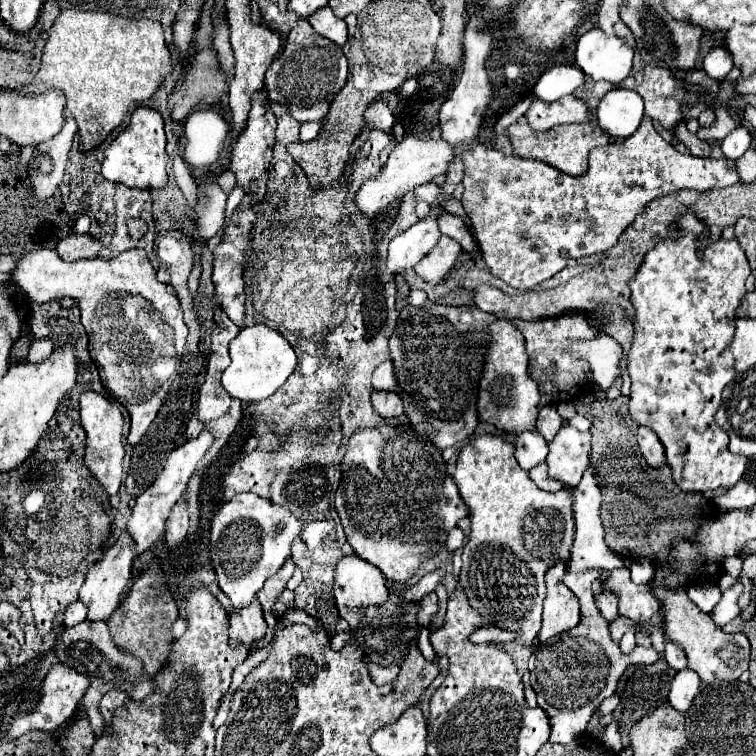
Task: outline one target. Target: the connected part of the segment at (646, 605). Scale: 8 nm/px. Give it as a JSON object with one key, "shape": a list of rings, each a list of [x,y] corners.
{"shape":[[[624,567],[612,571],[606,577],[604,585],[618,595],[620,615],[632,619],[636,625],[642,625],[644,621],[648,621],[662,607],[660,601],[654,597],[652,587],[648,583],[646,585],[632,583],[630,571]]]}

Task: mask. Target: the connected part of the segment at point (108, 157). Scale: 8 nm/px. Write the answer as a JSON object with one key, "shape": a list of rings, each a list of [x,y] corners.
{"shape":[[[138,107],[132,113],[130,125],[106,149],[102,175],[112,183],[124,183],[132,189],[162,189],[168,181],[166,175],[168,155],[164,147],[166,147],[166,135],[164,135],[162,115],[154,109]]]}

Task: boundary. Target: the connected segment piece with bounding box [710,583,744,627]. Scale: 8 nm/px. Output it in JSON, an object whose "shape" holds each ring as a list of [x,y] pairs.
{"shape":[[[736,583],[736,585],[732,585],[730,589],[726,589],[724,593],[722,593],[722,599],[718,601],[718,605],[710,611],[710,617],[712,617],[712,621],[716,623],[716,625],[726,625],[726,623],[730,623],[732,619],[736,619],[740,613],[742,613],[742,609],[740,609],[740,595],[742,595],[742,591],[744,591],[744,585],[742,583]]]}

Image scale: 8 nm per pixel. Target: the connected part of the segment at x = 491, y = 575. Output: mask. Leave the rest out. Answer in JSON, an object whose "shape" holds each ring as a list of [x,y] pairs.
{"shape":[[[482,435],[470,445],[464,445],[452,477],[458,485],[460,497],[470,509],[472,521],[472,531],[462,553],[462,571],[458,583],[464,587],[468,603],[472,603],[472,607],[476,607],[484,619],[492,619],[492,627],[514,631],[516,643],[522,647],[532,647],[542,621],[542,601],[546,593],[544,573],[556,565],[556,561],[568,563],[570,559],[570,547],[574,541],[572,495],[566,489],[556,493],[538,489],[528,477],[528,471],[520,469],[518,461],[514,459],[514,445],[496,435]]]}

